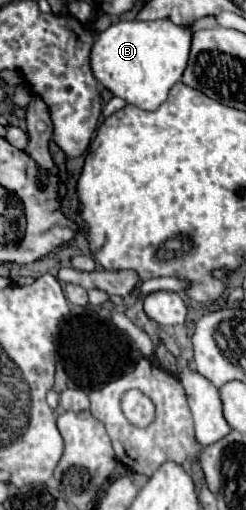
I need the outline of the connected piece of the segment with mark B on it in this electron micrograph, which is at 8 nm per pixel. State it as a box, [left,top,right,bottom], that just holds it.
[91,20,191,112]

